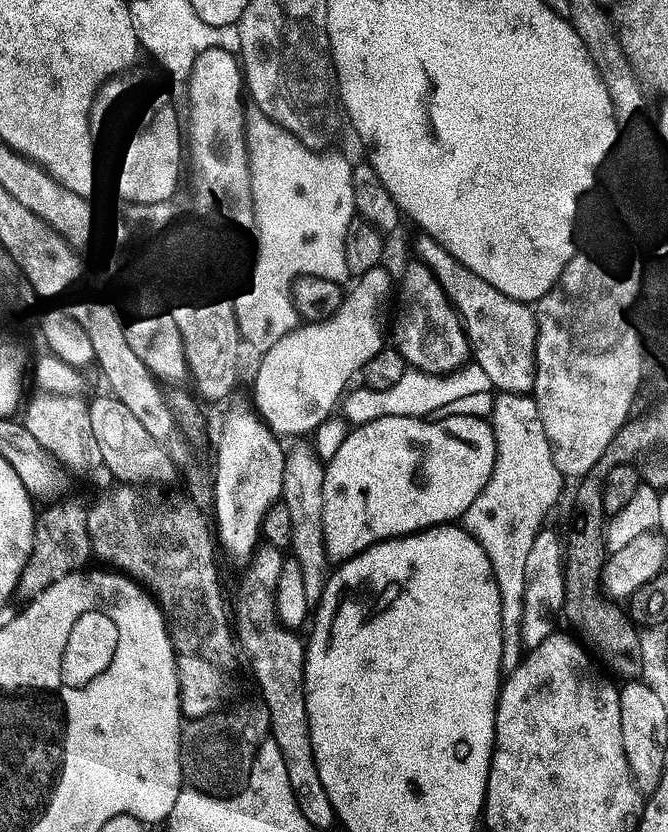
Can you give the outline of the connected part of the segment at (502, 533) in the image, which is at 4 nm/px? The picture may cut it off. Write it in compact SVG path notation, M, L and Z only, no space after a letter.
M499 393L496 396L490 423L496 442L494 474L486 490L482 490L478 502L474 502L474 506L470 506L470 510L464 515L462 527L480 543L482 550L486 550L486 558L490 558L492 578L496 581L502 598L502 666L500 670L501 673L509 674L518 670L526 654L522 636L523 603L526 602L526 562L529 561L530 550L533 549L535 539L545 527L544 519L551 514L552 507L559 502L560 495L564 492L566 477L554 464L552 443L546 438L546 430L542 425L541 414L535 399L529 395Z

